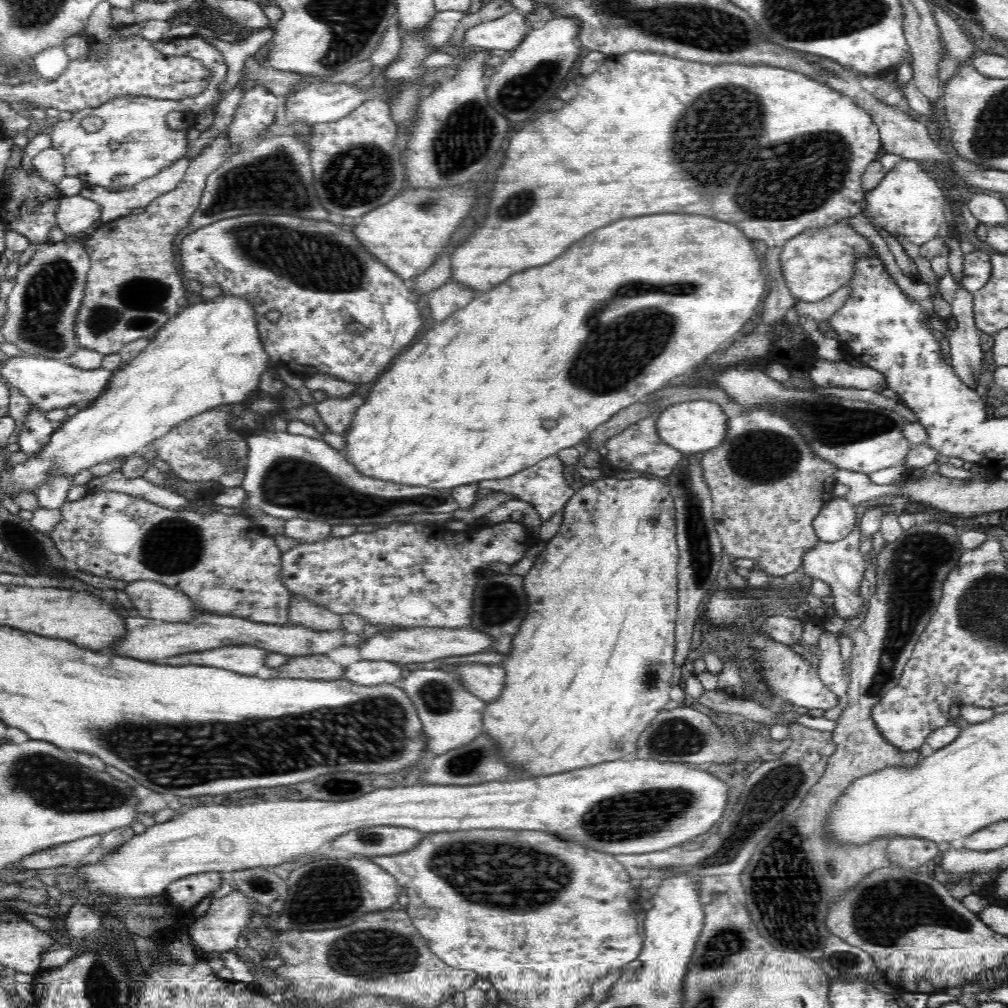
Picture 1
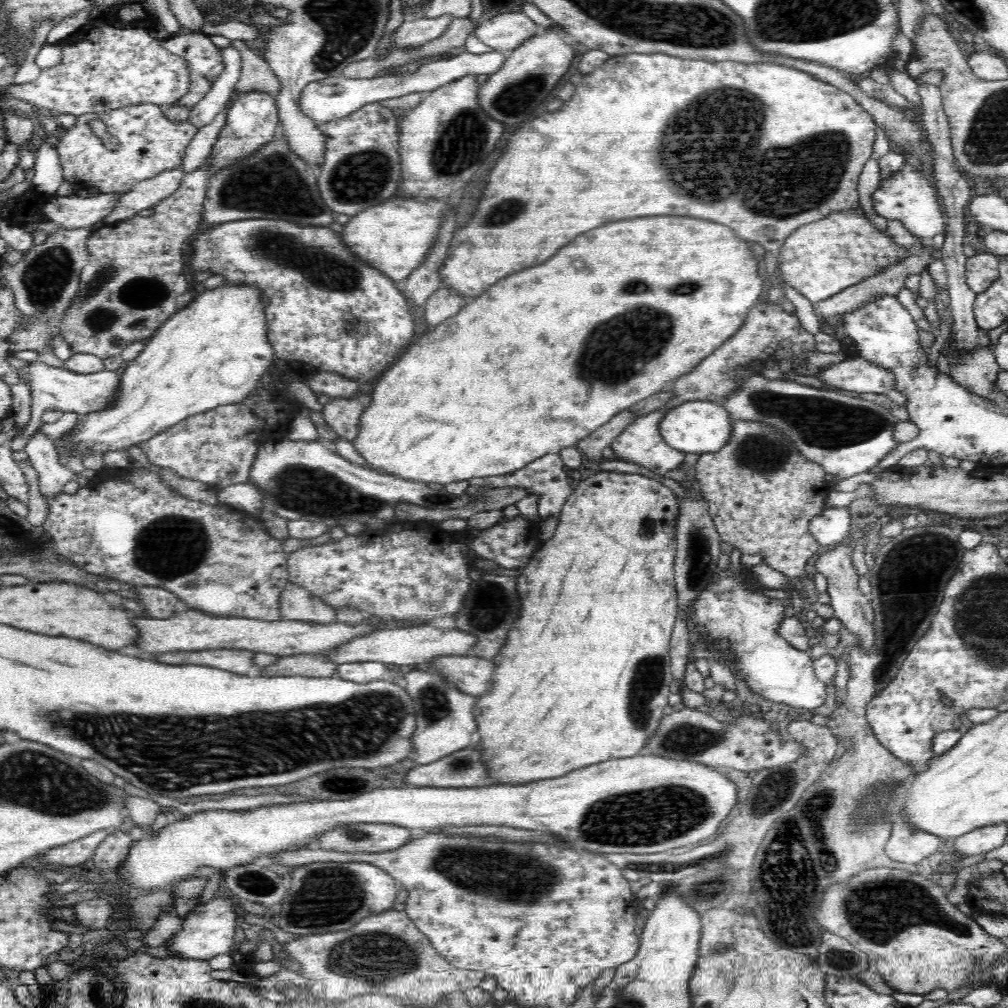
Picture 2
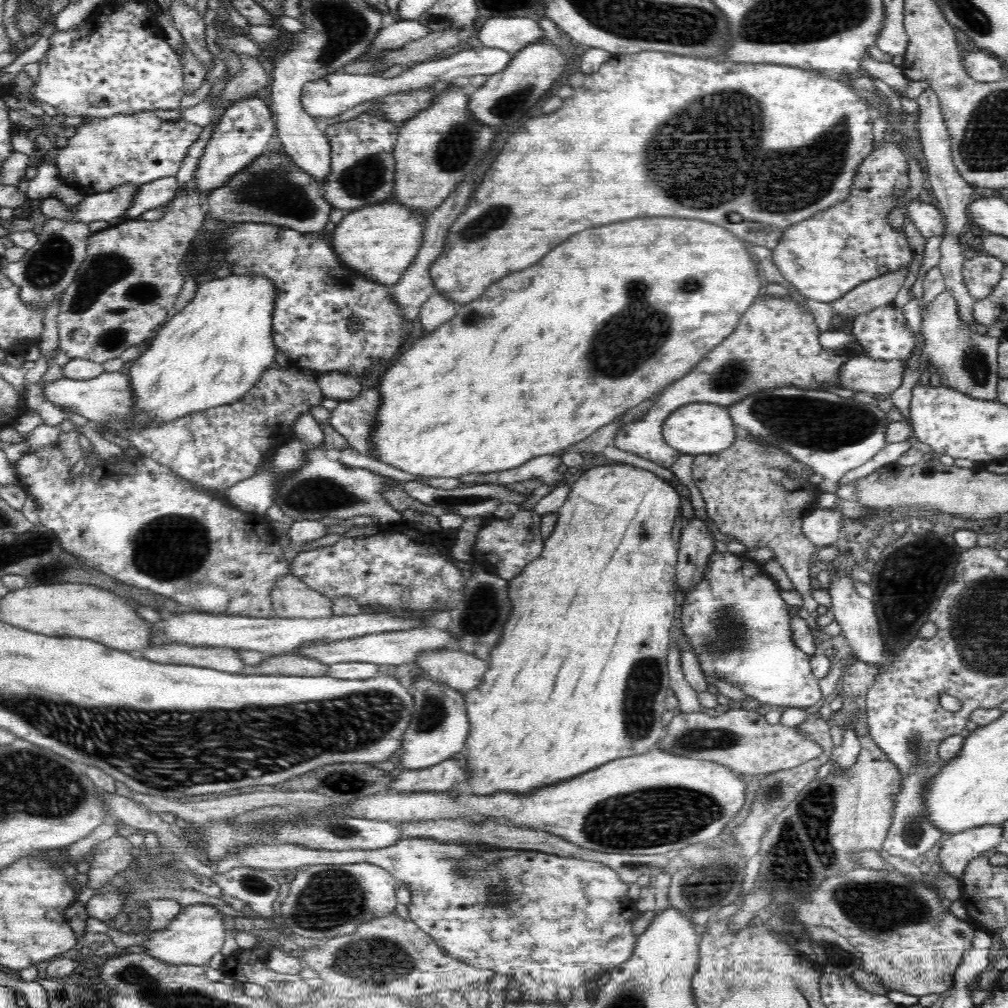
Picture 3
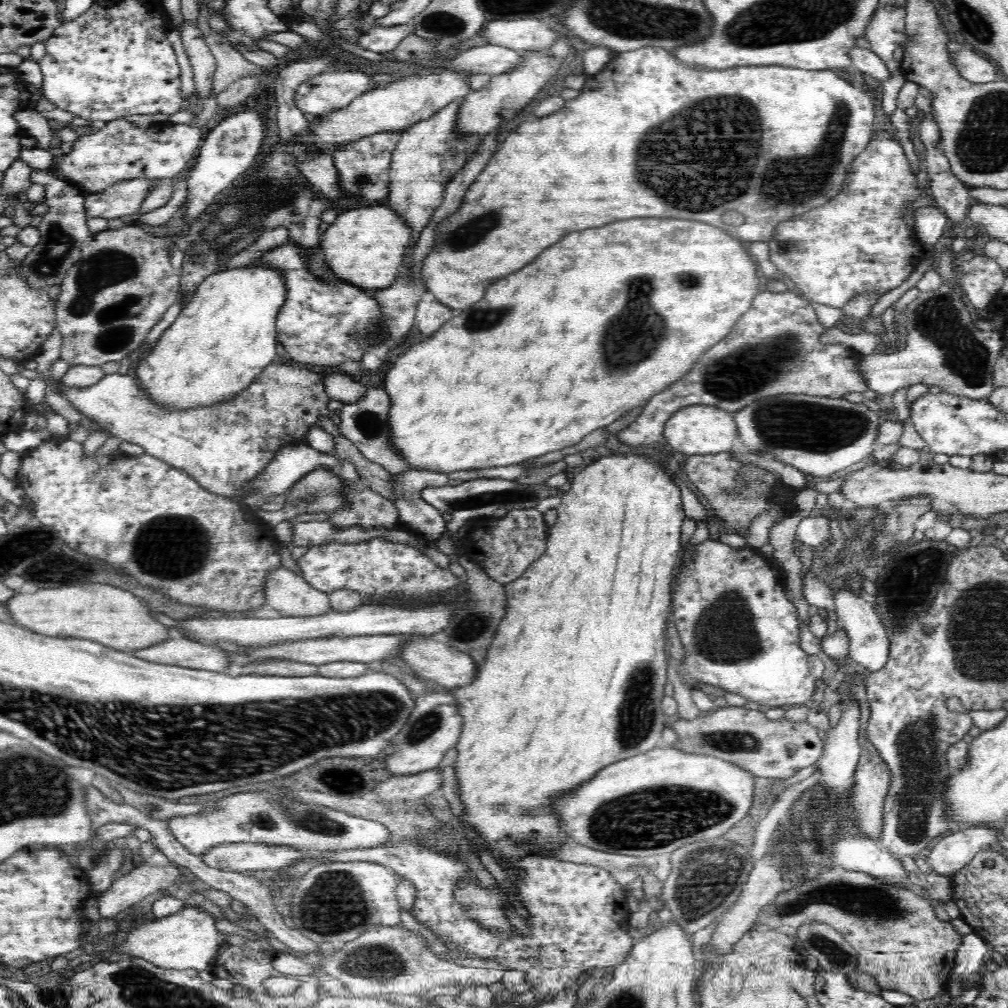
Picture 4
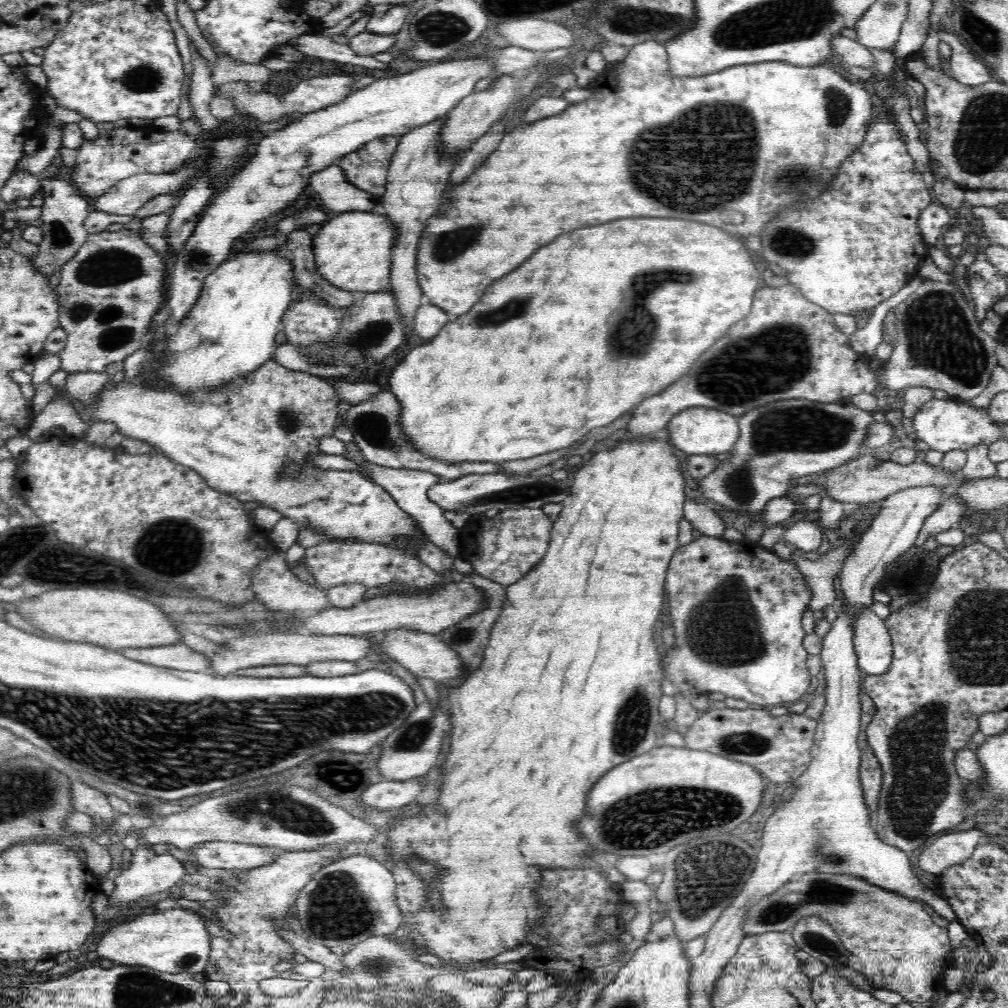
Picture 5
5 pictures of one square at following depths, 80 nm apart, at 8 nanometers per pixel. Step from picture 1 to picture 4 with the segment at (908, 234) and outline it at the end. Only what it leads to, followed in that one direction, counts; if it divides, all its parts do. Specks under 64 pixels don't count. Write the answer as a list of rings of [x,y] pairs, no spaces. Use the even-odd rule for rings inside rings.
[[[930,204],[927,207],[917,208],[913,219],[917,228],[914,233],[920,242],[934,245],[941,240],[949,218],[938,207]]]

